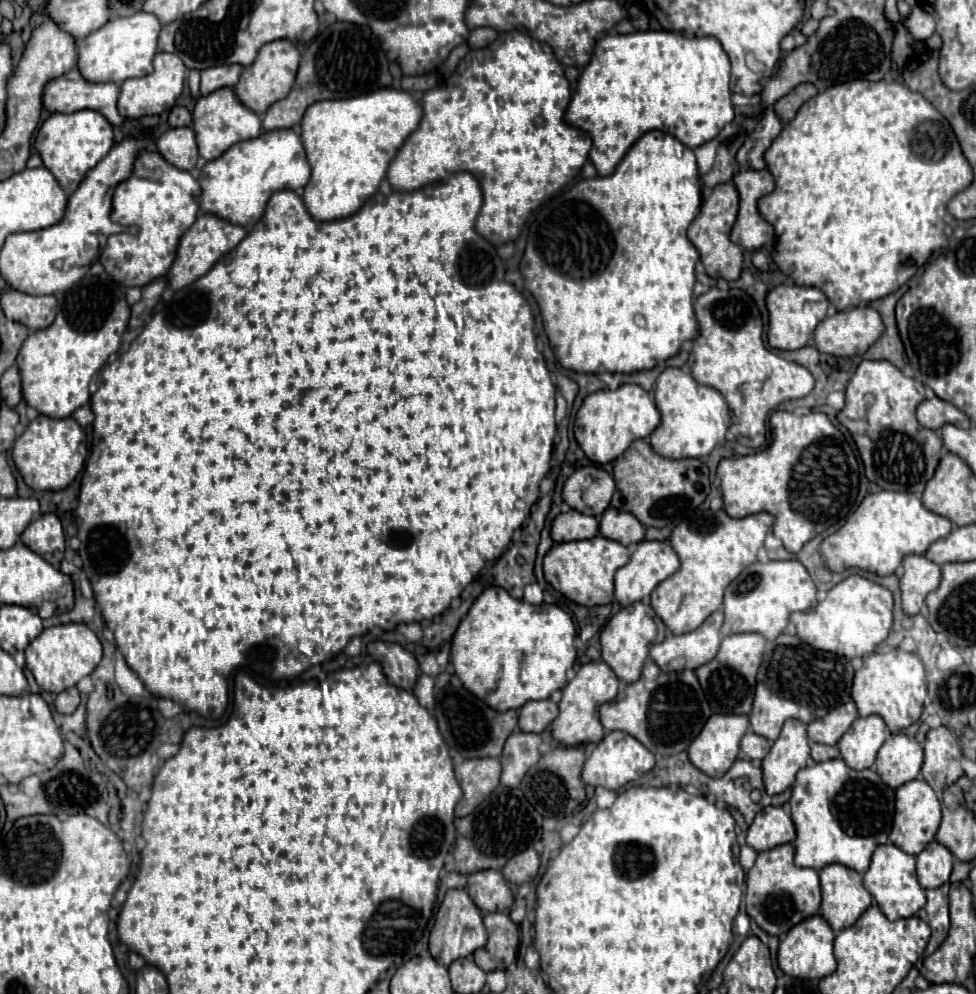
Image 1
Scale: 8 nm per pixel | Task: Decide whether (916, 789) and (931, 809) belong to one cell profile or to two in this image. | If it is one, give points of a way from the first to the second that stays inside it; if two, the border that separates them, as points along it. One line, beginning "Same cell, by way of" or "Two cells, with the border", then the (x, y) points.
Same cell, by way of (928, 790)

